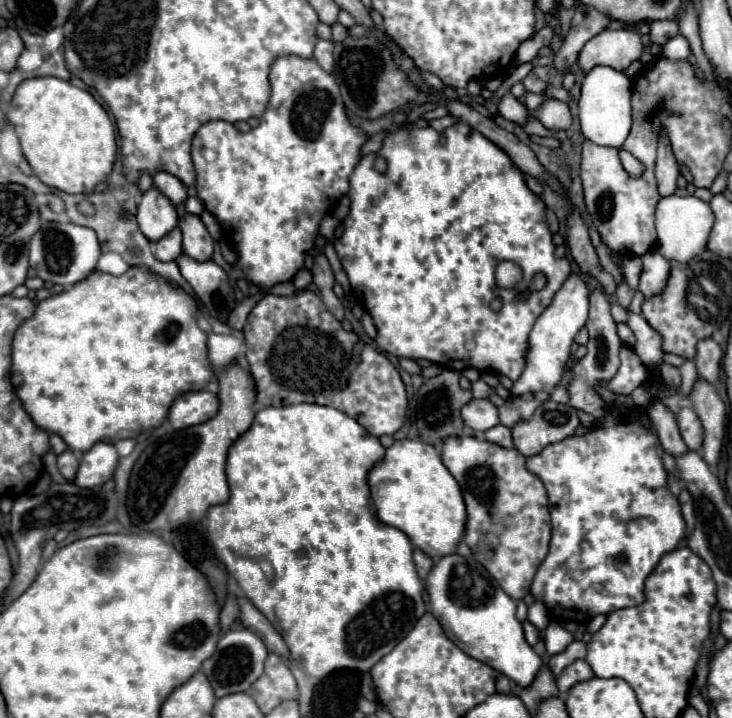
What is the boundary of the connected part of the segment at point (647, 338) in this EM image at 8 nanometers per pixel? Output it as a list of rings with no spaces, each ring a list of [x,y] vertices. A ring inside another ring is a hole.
[[[629,312],[627,326],[633,330],[633,334],[637,338],[633,350],[641,358],[641,362],[645,366],[657,366],[657,364],[661,364],[661,358],[663,358],[661,336],[647,324],[647,320],[641,314]]]

